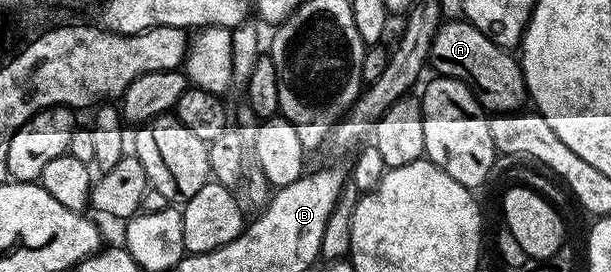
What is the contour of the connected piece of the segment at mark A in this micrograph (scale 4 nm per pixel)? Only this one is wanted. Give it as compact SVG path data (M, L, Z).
M446 20L433 36L428 64L434 74L462 81L477 96L482 109L490 114L516 113L526 104L525 80L518 58L501 49L474 27L471 22Z

